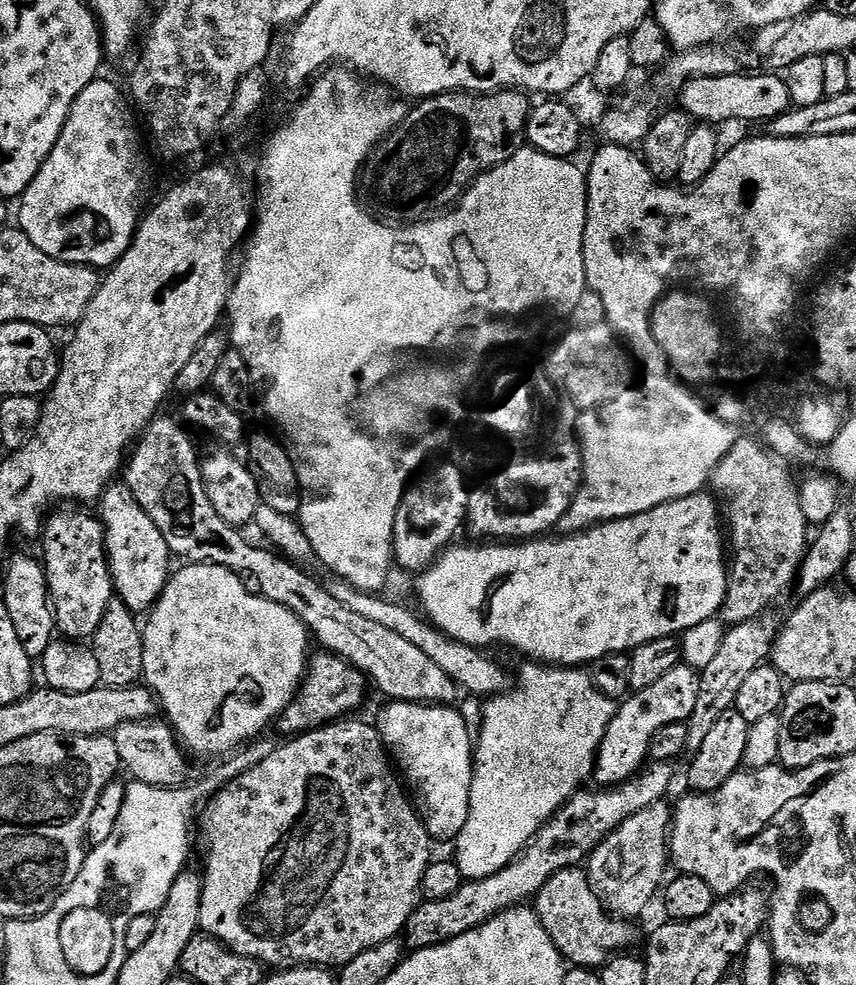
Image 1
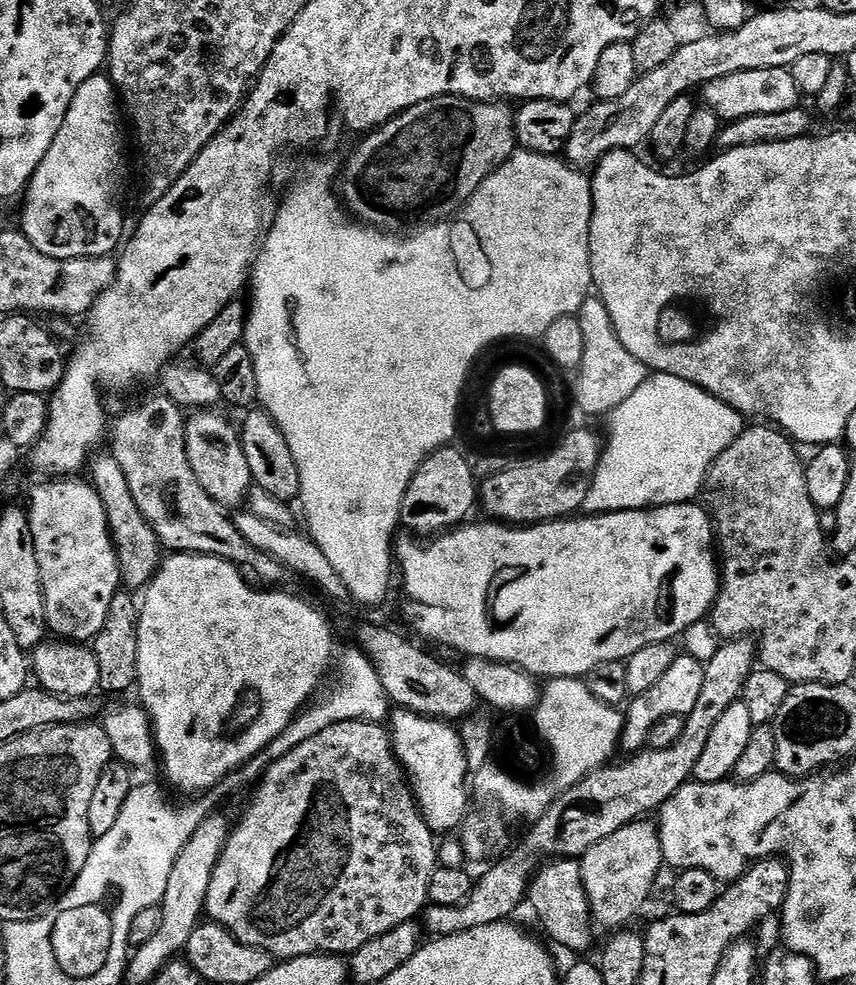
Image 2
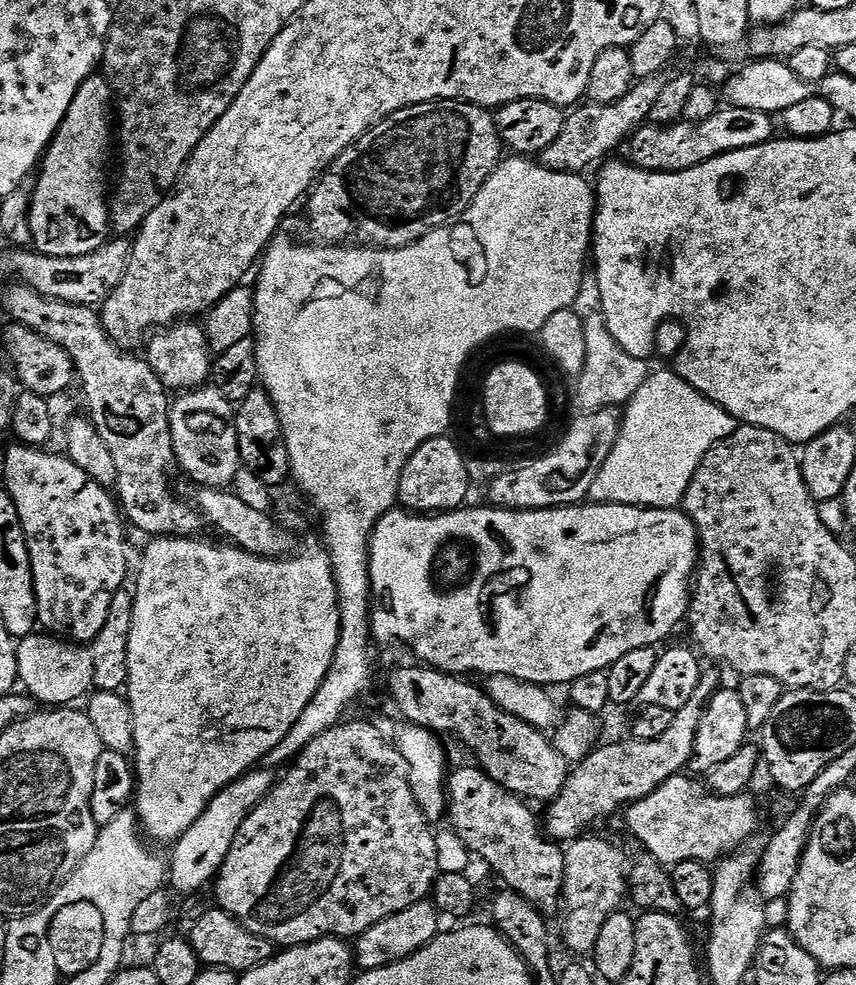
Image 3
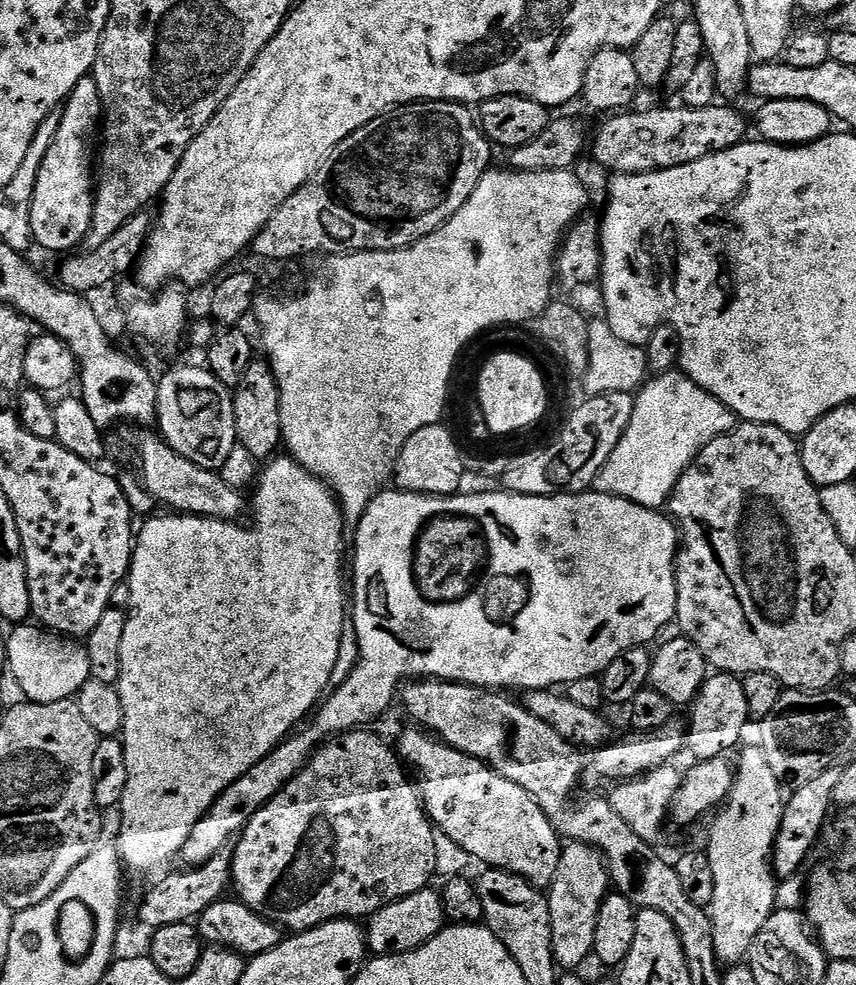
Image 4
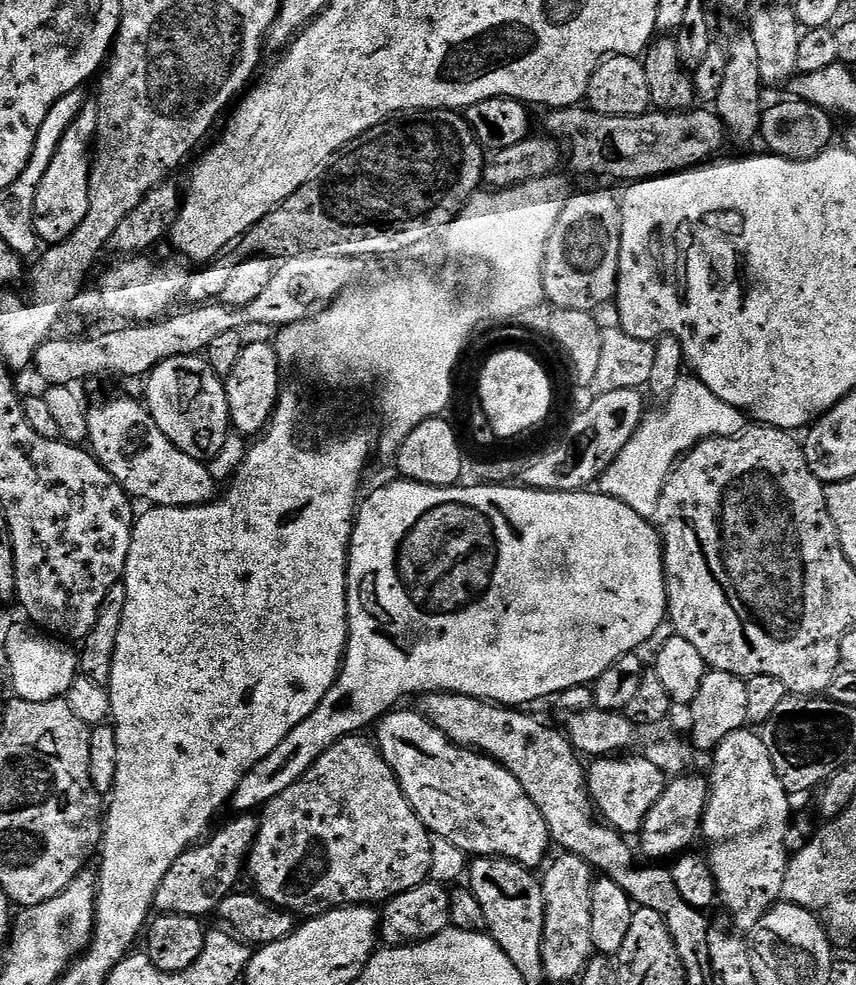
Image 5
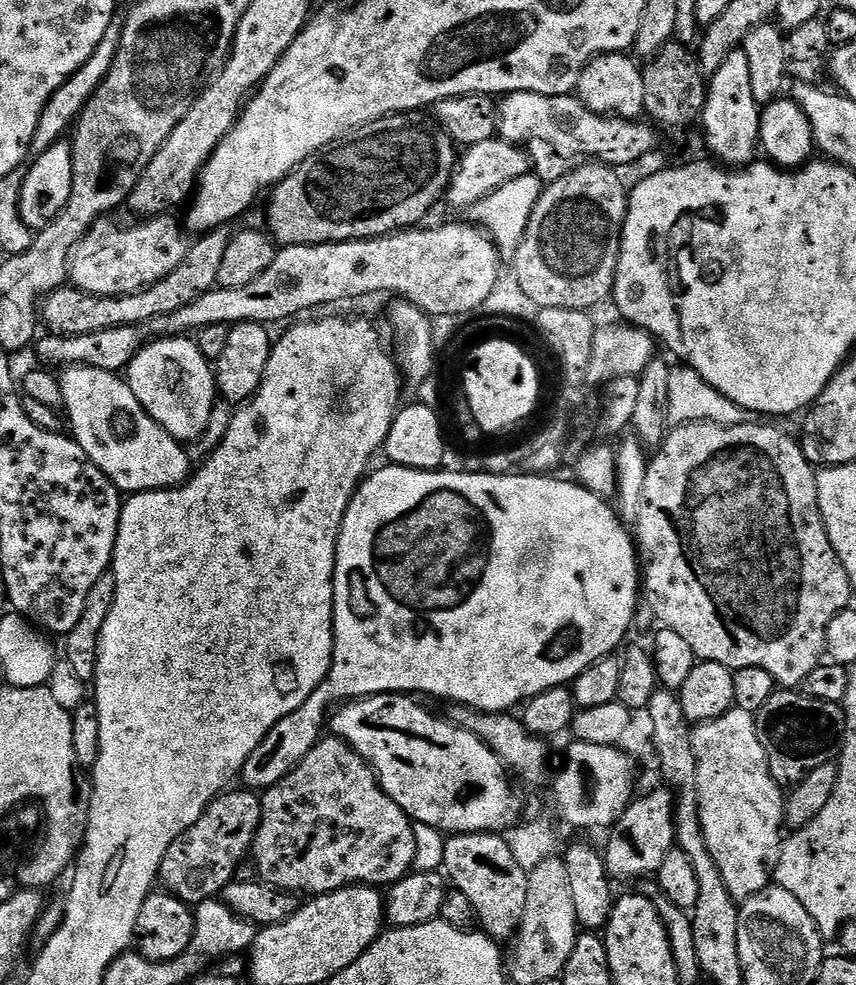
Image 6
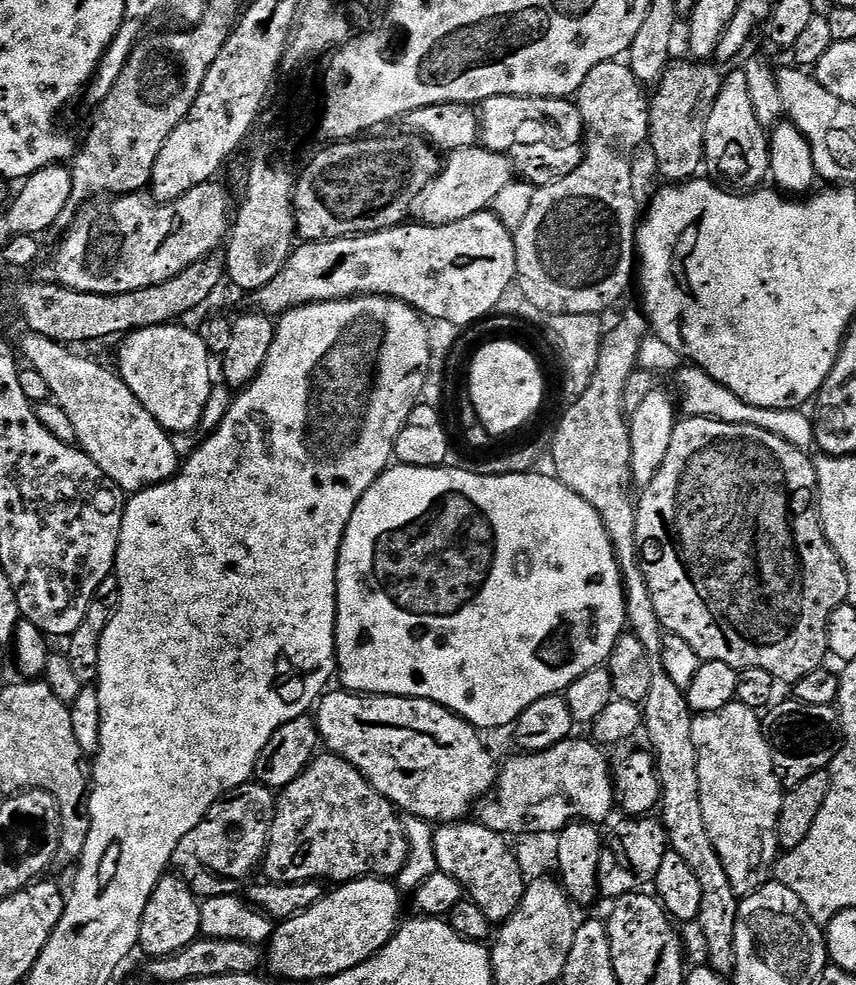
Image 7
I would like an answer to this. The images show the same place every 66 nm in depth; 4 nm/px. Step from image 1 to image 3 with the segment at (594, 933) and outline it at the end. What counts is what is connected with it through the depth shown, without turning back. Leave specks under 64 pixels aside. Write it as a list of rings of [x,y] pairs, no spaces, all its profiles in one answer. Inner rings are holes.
[[[479,767],[460,768],[451,773],[446,781],[450,801],[450,828],[460,836],[473,857],[481,856],[513,892],[519,892],[526,902],[533,904],[545,917],[557,915],[558,901],[564,895],[564,854],[559,843],[553,842],[536,825],[536,816],[521,797],[507,792],[496,780],[491,780]]]

